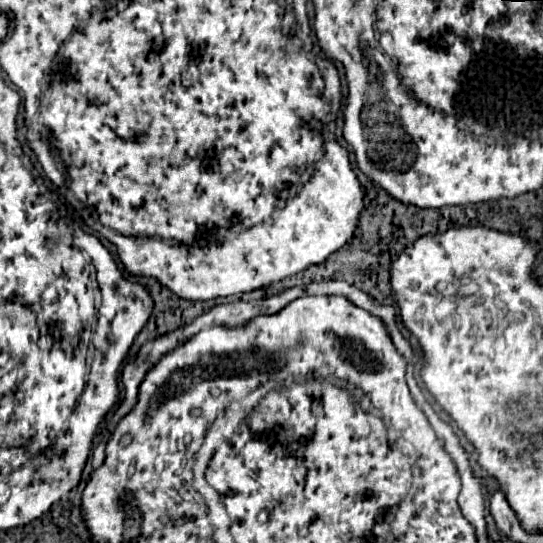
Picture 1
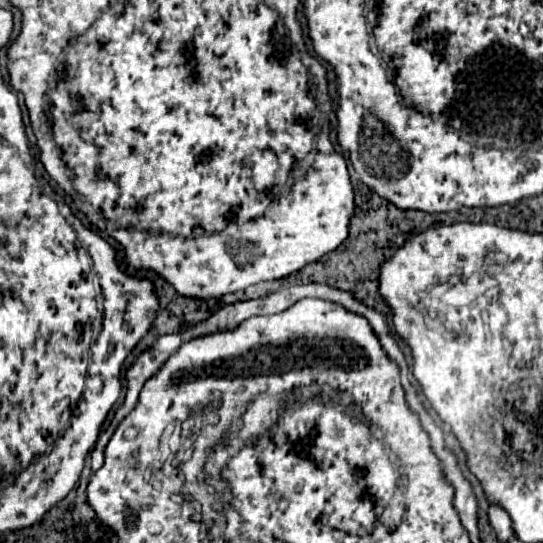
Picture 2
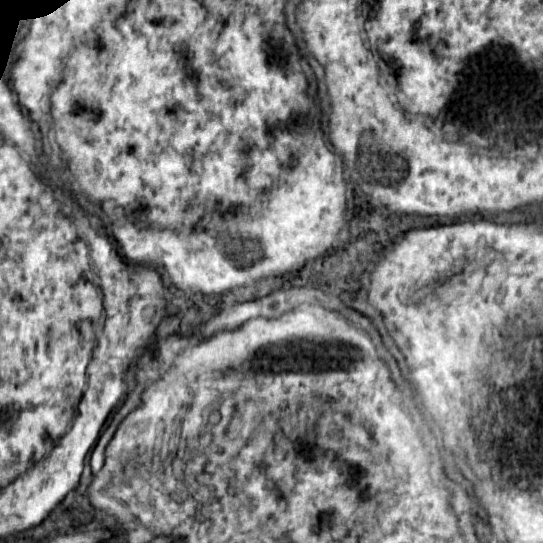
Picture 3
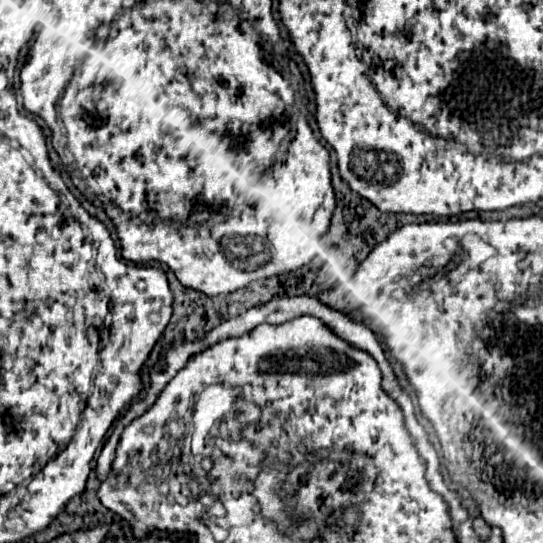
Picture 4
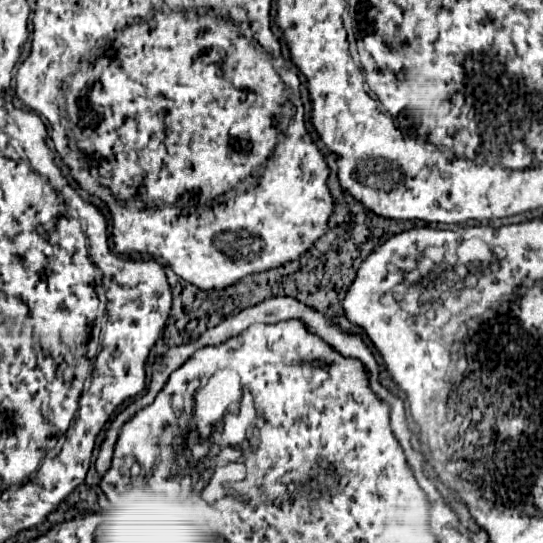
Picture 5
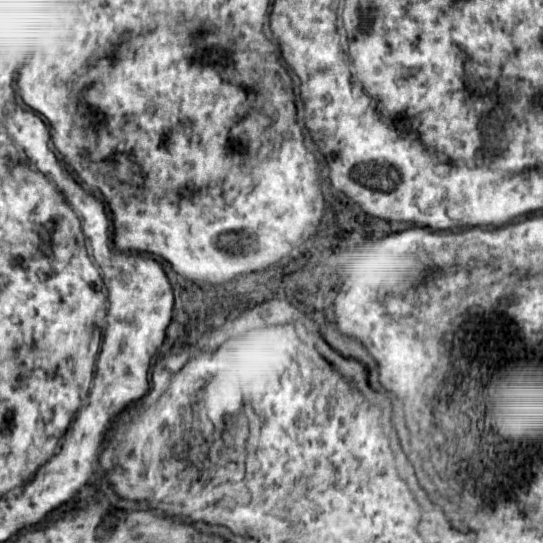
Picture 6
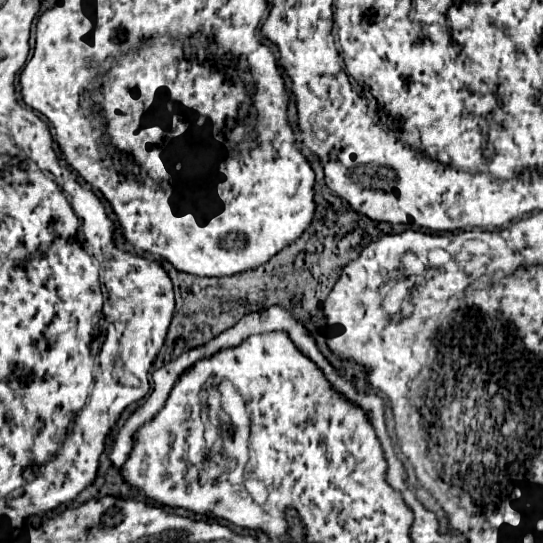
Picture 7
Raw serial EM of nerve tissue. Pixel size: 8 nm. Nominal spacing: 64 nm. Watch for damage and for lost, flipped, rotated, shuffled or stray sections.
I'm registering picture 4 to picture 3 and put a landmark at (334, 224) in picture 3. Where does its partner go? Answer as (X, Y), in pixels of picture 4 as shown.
(329, 220)

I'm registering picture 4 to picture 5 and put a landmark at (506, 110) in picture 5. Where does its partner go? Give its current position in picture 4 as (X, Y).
(501, 106)

